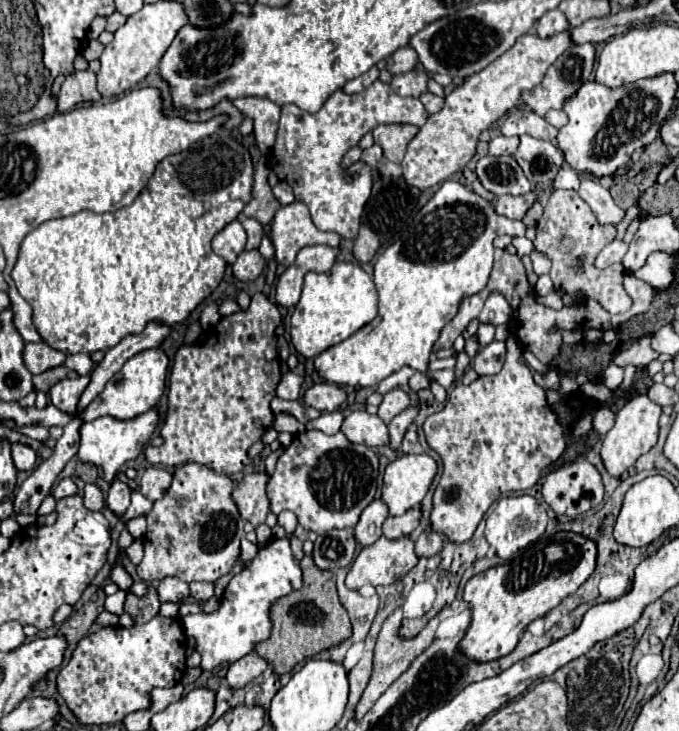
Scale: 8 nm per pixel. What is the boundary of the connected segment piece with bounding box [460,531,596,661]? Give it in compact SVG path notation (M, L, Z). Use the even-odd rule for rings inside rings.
M572 531L540 539L522 553L516 553L512 565L490 567L474 575L464 587L464 601L472 609L472 623L460 643L460 651L474 661L494 661L514 651L520 633L538 617L552 611L562 599L572 595L596 569L596 543Z

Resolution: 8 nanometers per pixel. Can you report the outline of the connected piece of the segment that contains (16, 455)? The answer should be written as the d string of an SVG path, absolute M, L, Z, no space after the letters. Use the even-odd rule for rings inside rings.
M14 443L12 445L12 459L18 471L30 471L36 465L36 451L30 449L28 445Z

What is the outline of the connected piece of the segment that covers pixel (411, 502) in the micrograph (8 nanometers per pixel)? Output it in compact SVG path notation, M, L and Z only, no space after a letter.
M400 455L384 471L382 501L388 505L390 515L420 505L438 467L428 455Z

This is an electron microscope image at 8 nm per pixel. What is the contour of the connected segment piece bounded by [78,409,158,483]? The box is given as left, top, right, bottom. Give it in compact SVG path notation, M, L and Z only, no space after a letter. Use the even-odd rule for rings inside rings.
M150 409L144 415L136 415L136 419L114 419L114 417L98 417L90 423L84 423L80 429L80 449L78 457L84 463L92 463L96 467L104 469L104 481L112 483L116 477L116 471L126 463L138 457L138 453L144 449L144 445L150 441L154 429L158 425L158 409Z

